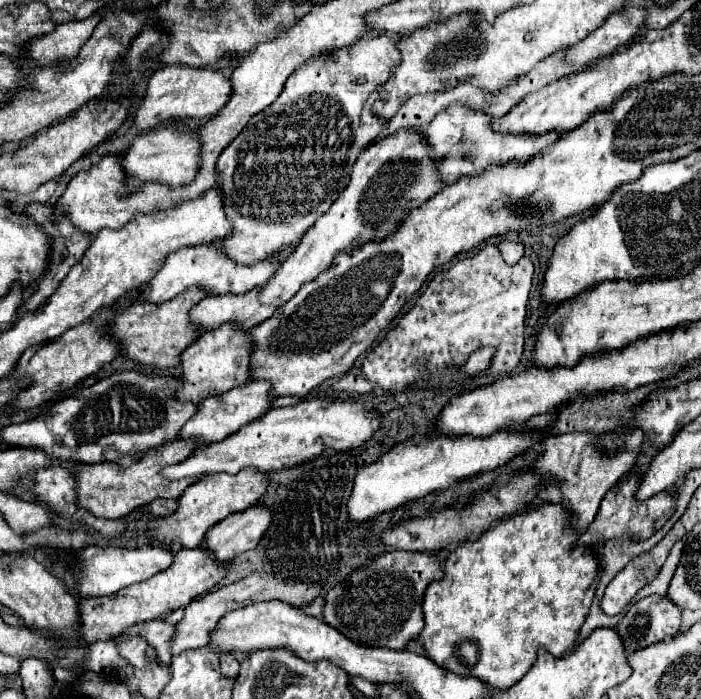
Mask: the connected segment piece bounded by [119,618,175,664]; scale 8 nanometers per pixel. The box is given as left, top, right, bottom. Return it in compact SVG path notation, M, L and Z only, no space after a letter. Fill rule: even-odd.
M161 618L157 620L151 620L151 622L143 622L139 626L133 626L129 628L127 632L123 632L119 638L125 640L125 636L139 636L141 640L145 640L147 644L155 646L159 658L163 664L169 664L171 660L171 652L167 652L167 640L171 640L171 632L175 632L173 626L165 624Z

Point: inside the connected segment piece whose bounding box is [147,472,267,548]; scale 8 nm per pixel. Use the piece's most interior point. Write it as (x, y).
(203, 504)

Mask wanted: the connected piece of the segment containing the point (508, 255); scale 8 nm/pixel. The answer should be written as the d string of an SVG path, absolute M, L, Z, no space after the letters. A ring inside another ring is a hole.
M509 240L499 242L499 250L503 252L503 258L507 260L507 264L515 264L525 254L521 242L509 242Z

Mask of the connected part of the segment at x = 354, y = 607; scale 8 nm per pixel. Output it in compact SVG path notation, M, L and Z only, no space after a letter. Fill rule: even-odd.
M393 550L379 558L375 558L371 564L355 570L343 584L337 584L331 588L325 596L325 622L333 628L337 628L343 636L351 638L357 644L363 646L379 646L379 648L391 648L391 650L403 650L409 640L413 640L421 628L423 628L423 614L421 614L421 596L429 582L443 576L443 560L431 560L425 552L405 552L405 550Z

